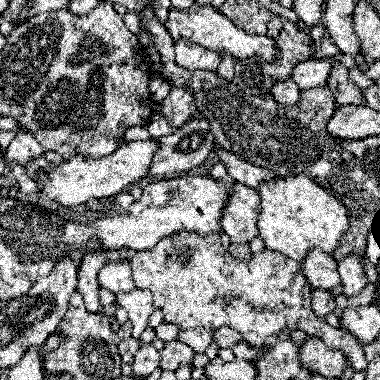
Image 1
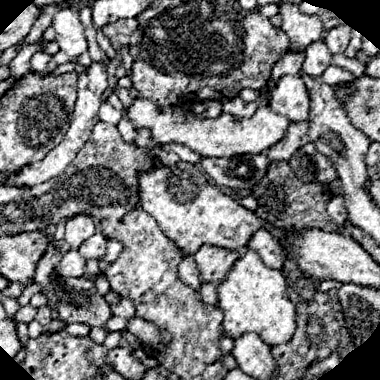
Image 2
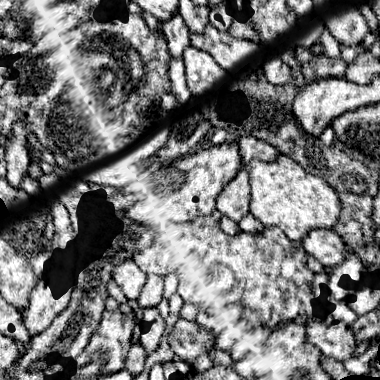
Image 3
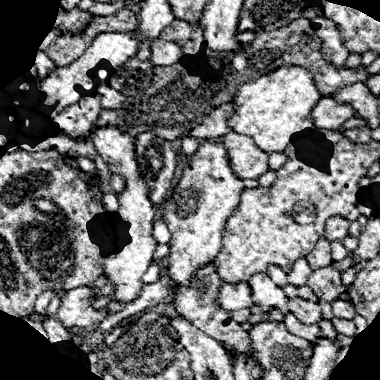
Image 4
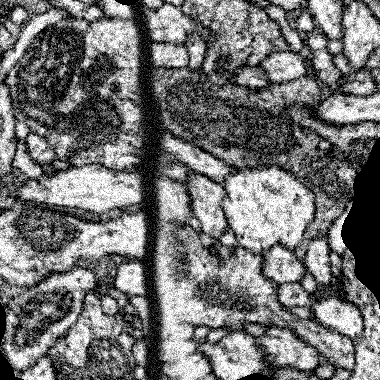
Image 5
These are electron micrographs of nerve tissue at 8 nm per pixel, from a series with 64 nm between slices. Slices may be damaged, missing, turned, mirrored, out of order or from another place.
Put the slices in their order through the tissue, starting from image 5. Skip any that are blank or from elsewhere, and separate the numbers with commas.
5, 1, 4, 3, 2

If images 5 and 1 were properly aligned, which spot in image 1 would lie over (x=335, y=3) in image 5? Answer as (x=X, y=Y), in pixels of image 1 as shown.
(x=342, y=13)

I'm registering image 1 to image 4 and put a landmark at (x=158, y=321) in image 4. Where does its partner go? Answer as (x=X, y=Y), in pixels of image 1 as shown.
(x=62, y=232)

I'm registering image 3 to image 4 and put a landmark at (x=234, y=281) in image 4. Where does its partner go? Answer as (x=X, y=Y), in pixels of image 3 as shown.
(x=135, y=264)

